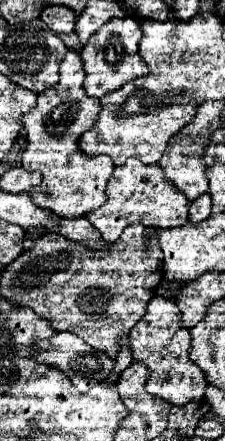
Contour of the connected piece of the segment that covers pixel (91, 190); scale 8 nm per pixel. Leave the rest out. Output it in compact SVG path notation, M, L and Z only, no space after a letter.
M67 50L59 66L59 74L61 74L61 80L53 88L43 90L37 96L37 106L23 116L27 146L21 154L23 156L21 164L25 170L31 170L31 172L39 170L43 174L43 182L35 190L29 190L29 194L35 198L35 204L45 206L47 210L55 210L55 214L59 214L61 218L81 218L105 202L105 184L113 174L113 161L107 155L91 157L79 150L79 136L95 126L95 120L101 112L101 100L89 98L83 90L85 70L83 70L83 58L77 50Z

